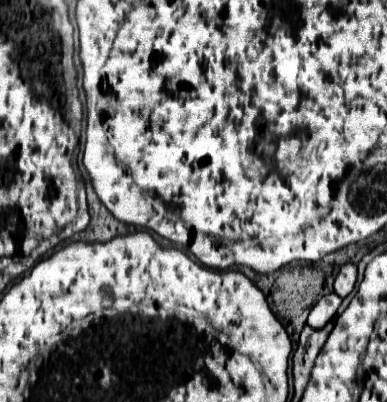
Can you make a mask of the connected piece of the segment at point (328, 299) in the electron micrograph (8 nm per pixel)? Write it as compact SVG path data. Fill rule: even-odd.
M332 292L332 294L328 294L328 296L322 296L322 298L316 302L316 306L312 308L312 312L310 312L310 316L308 316L308 324L312 324L312 328L320 328L320 326L324 326L326 322L330 322L330 320L334 318L340 302L342 302L342 298L336 296L336 292Z

